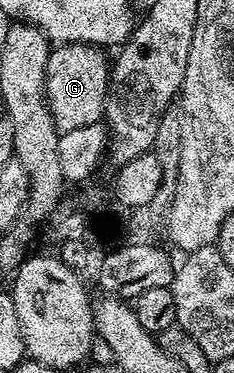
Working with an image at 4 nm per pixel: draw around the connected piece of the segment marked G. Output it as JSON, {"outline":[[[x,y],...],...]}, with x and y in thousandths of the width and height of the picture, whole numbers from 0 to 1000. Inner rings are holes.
{"outline":[[[261,115],[239,123],[235,161],[201,169],[192,265],[226,300],[226,327],[252,351],[359,335],[410,335],[436,322],[449,265],[466,255],[470,166],[419,123],[359,115]],[[312,150],[312,164],[295,164]]]}

